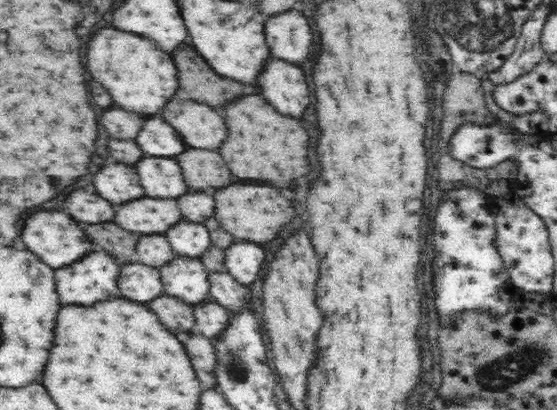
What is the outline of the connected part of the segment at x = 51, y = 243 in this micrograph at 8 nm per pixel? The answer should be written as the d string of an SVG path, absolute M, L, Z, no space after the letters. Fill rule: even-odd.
M42 211L42 213L32 215L26 221L26 229L24 229L22 237L24 237L28 249L34 251L44 263L52 265L54 269L72 265L92 251L92 241L86 237L82 227L78 225L78 221L74 221L70 215L60 213L60 211Z

